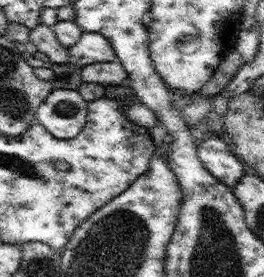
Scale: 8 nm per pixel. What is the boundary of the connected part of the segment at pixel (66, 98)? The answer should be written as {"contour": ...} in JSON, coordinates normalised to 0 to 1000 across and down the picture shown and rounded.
{"contour":[[[208,314],[136,401],[136,437],[220,505],[269,502],[314,466],[333,415],[333,368],[314,357],[311,329]]]}

